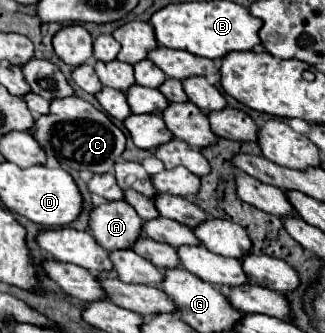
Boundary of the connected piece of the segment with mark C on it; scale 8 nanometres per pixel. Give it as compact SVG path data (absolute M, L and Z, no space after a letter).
M78 96L52 98L50 112L34 120L32 136L36 138L36 142L40 142L46 156L60 160L62 168L90 170L96 174L112 172L112 166L122 156L126 146L124 132L102 110L94 108L90 102Z

